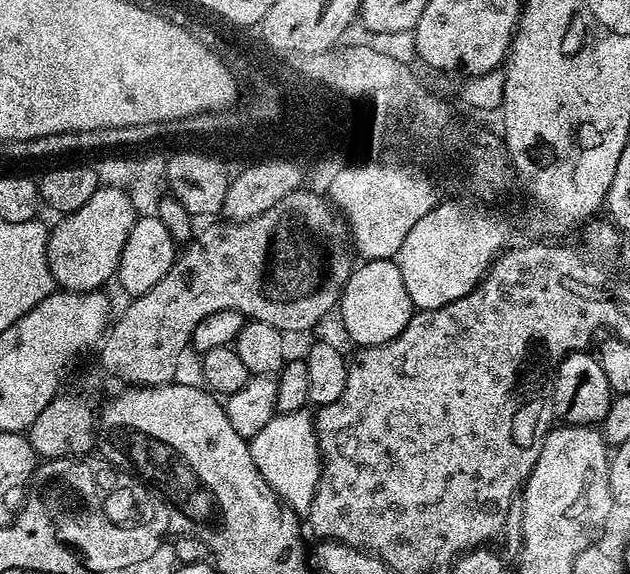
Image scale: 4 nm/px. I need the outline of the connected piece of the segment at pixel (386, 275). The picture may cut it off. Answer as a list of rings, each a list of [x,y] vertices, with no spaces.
[[[394,259],[368,260],[360,265],[352,271],[339,295],[337,316],[343,319],[343,328],[355,346],[372,348],[397,338],[397,334],[405,330],[413,315],[413,305],[409,290],[405,290],[405,278],[401,278]]]

